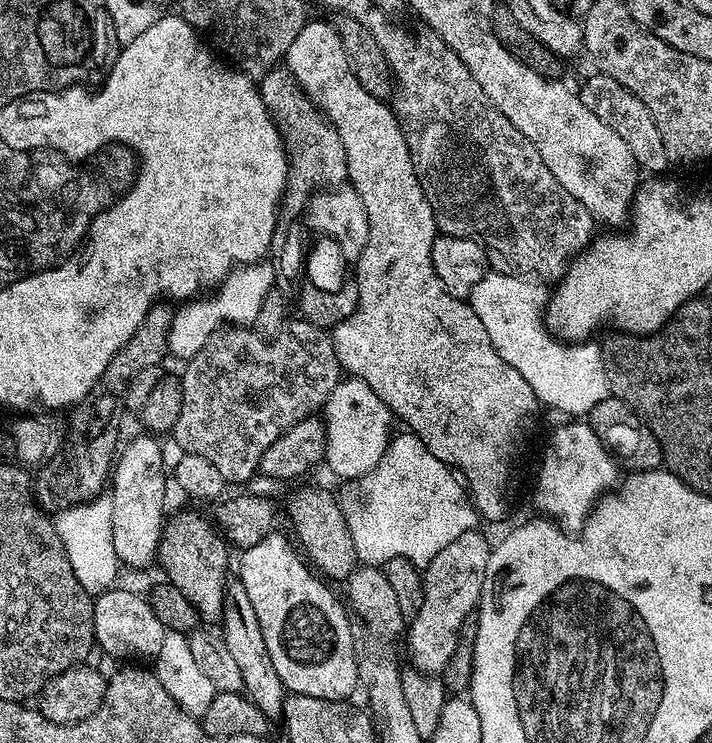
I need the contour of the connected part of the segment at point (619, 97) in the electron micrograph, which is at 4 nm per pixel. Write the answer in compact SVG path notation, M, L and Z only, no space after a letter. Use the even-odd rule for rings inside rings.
M595 74L578 88L580 101L590 110L606 122L630 146L630 154L634 154L637 165L648 174L664 174L670 165L670 157L666 146L662 142L662 134L650 114L650 110L639 100L626 86L622 86L614 78L603 74Z

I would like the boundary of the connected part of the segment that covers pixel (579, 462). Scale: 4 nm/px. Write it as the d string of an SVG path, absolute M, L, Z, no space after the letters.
M587 422L568 423L572 424L564 424L553 430L544 448L544 457L536 472L536 489L532 492L532 500L540 511L537 513L551 518L565 530L576 530L596 507L597 500L607 489L604 487L615 482L617 461Z

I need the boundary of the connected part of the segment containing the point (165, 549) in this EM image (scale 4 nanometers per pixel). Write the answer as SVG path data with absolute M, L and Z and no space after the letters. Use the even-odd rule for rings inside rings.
M180 512L177 516L169 515L164 525L164 532L160 535L160 551L158 553L158 564L164 567L167 583L173 584L186 599L196 607L201 621L219 621L224 614L224 597L230 583L228 577L228 550L229 545L225 537L214 527L213 521L208 520L198 513Z

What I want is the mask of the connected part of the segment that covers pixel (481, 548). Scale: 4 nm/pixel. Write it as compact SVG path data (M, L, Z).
M473 530L454 538L442 554L438 554L423 569L424 597L422 606L406 628L408 644L412 647L411 667L417 672L440 674L452 662L458 646L462 622L479 605L486 566L490 562L493 545L488 544L480 530Z

